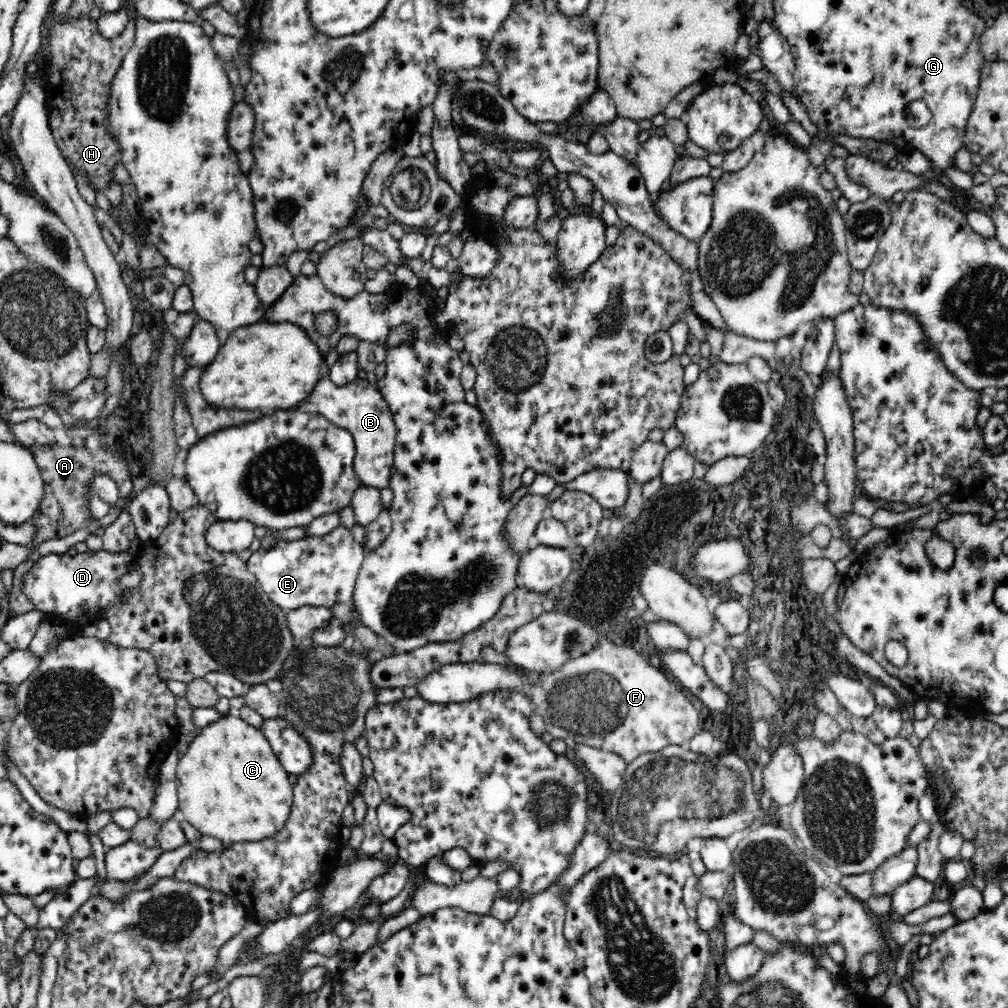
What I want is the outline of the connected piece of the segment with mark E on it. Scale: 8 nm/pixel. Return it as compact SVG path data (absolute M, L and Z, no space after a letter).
M338 526L324 536L294 541L277 539L271 549L252 553L246 567L280 609L286 612L300 606L324 606L328 609L336 602L348 605L352 602L364 558L363 546L354 541L348 529Z

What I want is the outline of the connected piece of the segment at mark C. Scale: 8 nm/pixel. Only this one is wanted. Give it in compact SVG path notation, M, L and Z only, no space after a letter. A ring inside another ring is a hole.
M235 713L215 721L198 730L187 752L177 762L175 791L179 804L178 815L194 826L200 835L213 836L224 844L255 842L272 836L283 827L289 815L293 777L282 768L270 743L259 729L248 725Z

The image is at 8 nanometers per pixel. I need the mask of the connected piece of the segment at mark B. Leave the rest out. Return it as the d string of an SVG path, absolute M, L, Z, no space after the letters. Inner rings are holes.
M328 374L320 375L315 387L305 402L312 404L316 412L333 422L338 428L347 430L355 442L354 469L358 480L364 485L382 489L389 486L393 470L393 456L397 428L387 401L375 383L367 379L356 379L345 385L336 386Z

